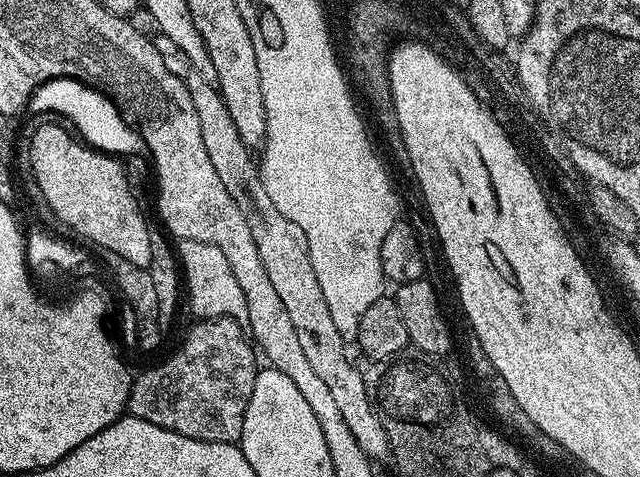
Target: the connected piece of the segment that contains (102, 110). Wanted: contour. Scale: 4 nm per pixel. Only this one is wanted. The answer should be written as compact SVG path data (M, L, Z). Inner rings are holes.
M52 79L34 91L27 103L27 110L33 113L54 112L63 120L68 119L75 127L75 132L95 150L115 157L147 156L149 151L143 137L131 124L124 121L122 114L102 92L92 90L75 79Z

